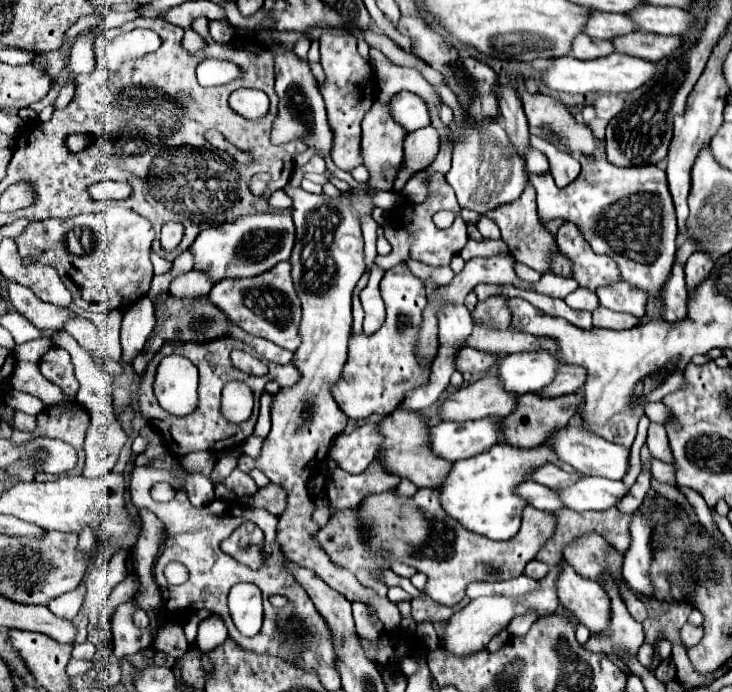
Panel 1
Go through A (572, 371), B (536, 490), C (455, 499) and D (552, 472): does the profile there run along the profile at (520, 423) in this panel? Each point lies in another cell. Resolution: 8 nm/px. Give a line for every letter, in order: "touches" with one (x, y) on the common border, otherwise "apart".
A: touches (553, 396)
B: apart
C: touches (522, 448)
D: apart

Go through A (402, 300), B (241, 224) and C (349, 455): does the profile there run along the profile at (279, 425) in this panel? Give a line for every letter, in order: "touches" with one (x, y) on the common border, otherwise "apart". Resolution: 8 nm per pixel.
A: touches (337, 380)
B: touches (294, 235)
C: touches (332, 443)

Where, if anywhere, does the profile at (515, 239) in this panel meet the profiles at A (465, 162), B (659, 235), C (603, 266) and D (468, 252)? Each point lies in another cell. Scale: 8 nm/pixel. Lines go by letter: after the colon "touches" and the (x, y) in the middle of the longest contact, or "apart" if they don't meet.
A: touches (507, 203)
B: touches (536, 203)
C: touches (556, 243)
D: touches (505, 243)

